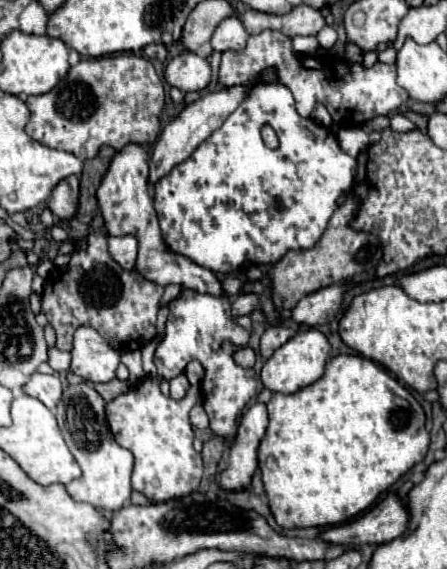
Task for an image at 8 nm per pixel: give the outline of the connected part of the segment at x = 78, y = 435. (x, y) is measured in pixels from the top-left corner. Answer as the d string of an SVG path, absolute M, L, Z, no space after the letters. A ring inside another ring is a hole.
M85 382L71 384L63 390L55 416L71 454L83 470L81 478L75 478L67 484L69 496L77 502L89 502L101 510L121 510L131 496L133 454L115 442L105 418L105 400L93 386Z

